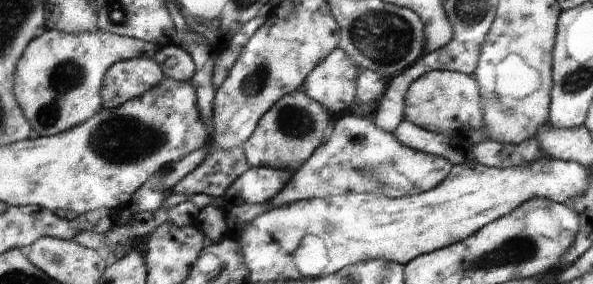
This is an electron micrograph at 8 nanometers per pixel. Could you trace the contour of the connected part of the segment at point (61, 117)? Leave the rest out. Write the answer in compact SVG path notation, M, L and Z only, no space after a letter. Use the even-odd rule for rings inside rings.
M46 30L39 38L32 39L30 47L20 59L18 71L16 71L16 95L23 105L23 110L31 120L32 127L37 136L48 137L71 130L82 125L88 119L94 118L104 108L102 101L102 85L106 79L106 73L110 66L120 60L132 60L136 58L153 59L160 47L155 43L144 40L120 36L102 30L80 34L69 34L63 31Z

